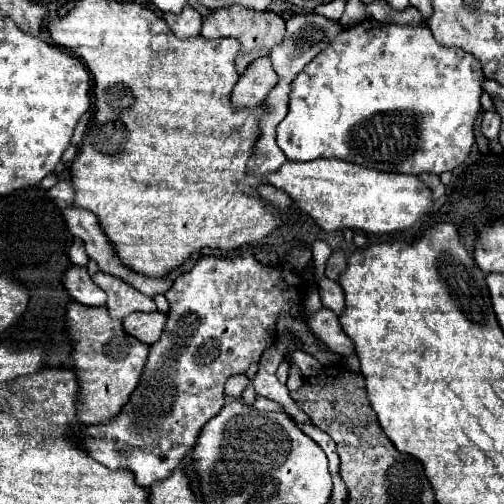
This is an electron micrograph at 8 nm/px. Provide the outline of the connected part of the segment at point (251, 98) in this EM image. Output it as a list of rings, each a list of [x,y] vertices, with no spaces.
[[[267,56],[255,60],[251,66],[247,66],[245,74],[239,78],[231,92],[231,106],[235,110],[243,108],[255,108],[259,106],[267,92],[277,84],[277,74],[271,68],[271,60]]]

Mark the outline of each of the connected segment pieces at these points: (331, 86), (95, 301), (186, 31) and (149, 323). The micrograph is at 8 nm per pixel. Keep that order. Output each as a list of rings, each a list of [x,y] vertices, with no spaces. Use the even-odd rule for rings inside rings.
[[[367,18],[355,26],[349,26],[343,32],[339,32],[339,36],[333,40],[333,44],[329,44],[321,54],[317,54],[305,66],[305,70],[295,78],[295,82],[293,82],[295,90],[291,92],[289,114],[277,126],[277,146],[283,150],[287,160],[295,160],[295,162],[307,162],[307,160],[315,160],[315,158],[339,158],[339,160],[347,160],[347,162],[361,164],[367,168],[377,168],[377,170],[385,170],[385,172],[401,172],[401,174],[421,174],[421,172],[441,174],[447,170],[455,170],[469,156],[469,150],[475,142],[473,124],[481,110],[479,96],[483,92],[483,88],[481,88],[483,80],[485,80],[485,76],[483,76],[479,60],[459,48],[437,44],[429,26],[383,24],[373,18]]]
[[[71,266],[63,274],[63,286],[71,298],[83,306],[103,306],[107,300],[105,292],[91,280],[85,266]]]
[[[185,6],[179,14],[163,14],[163,20],[171,28],[171,32],[179,38],[199,36],[201,32],[201,14],[193,6]]]
[[[135,312],[123,318],[123,330],[143,344],[153,344],[159,340],[167,316],[161,312]]]

